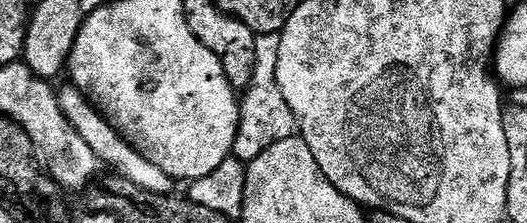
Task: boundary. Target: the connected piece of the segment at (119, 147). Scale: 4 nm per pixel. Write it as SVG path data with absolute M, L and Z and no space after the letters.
M66 84L66 87L58 94L58 103L62 106L64 116L68 116L72 128L76 128L76 132L80 132L80 136L84 136L84 140L88 140L88 146L96 152L99 163L106 165L107 162L120 177L126 178L122 180L139 190L147 190L149 194L170 196L175 193L175 179L169 178L164 172L160 172L160 168L156 168L156 164L152 164L147 158L140 156L140 152L136 152L134 147L110 126L109 120L95 108L93 102L81 90Z

